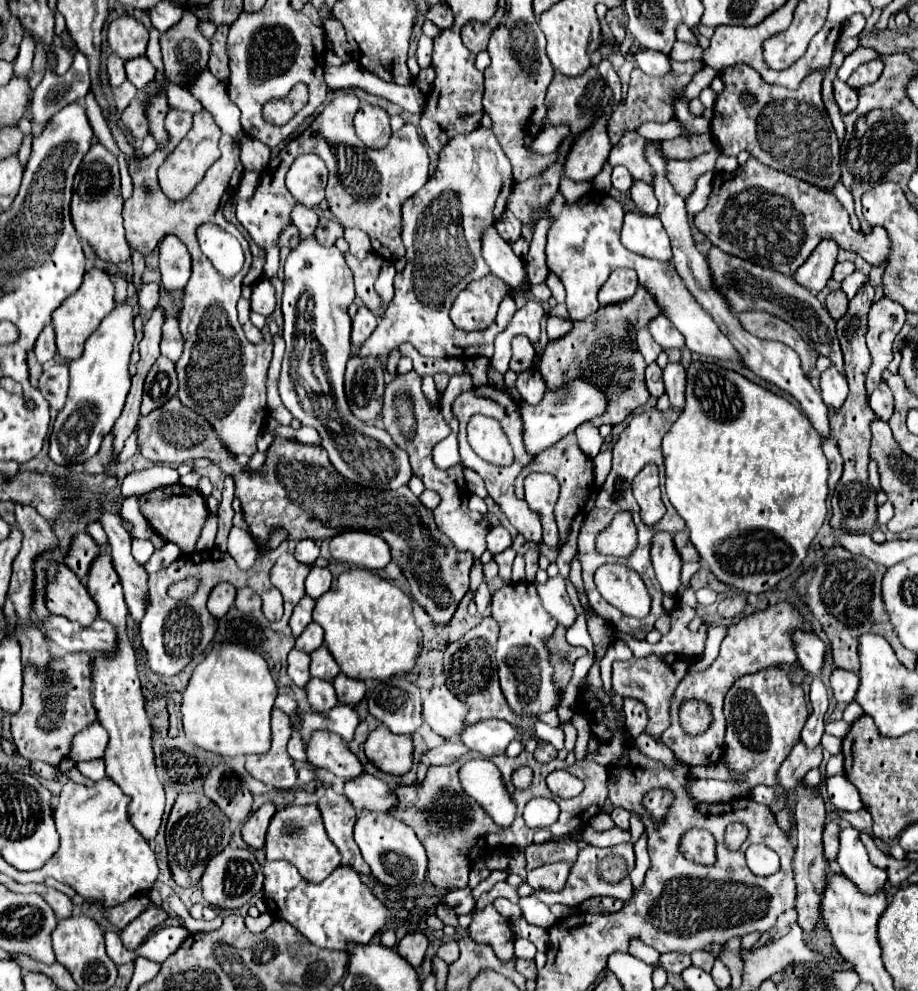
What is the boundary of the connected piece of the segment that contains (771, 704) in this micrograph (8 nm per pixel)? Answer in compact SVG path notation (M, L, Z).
M770 667L764 671L758 671L754 675L740 677L728 691L724 701L724 715L726 715L726 753L724 753L724 765L742 775L742 781L700 781L694 779L688 783L688 795L696 801L712 801L712 803L728 803L732 799L748 795L748 789L756 785L776 785L776 771L782 765L782 761L790 755L792 747L800 741L800 731L808 719L808 707L804 701L804 693L800 685L792 685L792 679L786 669L782 667Z

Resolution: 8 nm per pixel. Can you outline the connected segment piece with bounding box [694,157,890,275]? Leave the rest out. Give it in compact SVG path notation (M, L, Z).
M752 157L730 177L728 173L714 175L708 205L694 217L694 225L724 253L784 275L794 275L822 239L834 239L842 249L858 253L870 265L884 265L890 249L882 227L872 229L872 239L856 233L834 193L812 187L812 183L776 171Z

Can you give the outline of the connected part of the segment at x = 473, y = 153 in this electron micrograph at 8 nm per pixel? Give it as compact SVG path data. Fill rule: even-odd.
M480 127L474 133L456 135L452 143L448 143L442 149L438 167L430 177L430 181L412 199L404 201L402 205L402 243L406 247L406 267L394 277L394 299L386 305L384 315L380 317L378 327L374 329L374 335L370 335L370 339L358 349L358 353L354 353L354 357L364 359L364 357L380 355L380 359L384 359L392 349L396 349L400 343L406 341L412 343L424 357L456 357L456 359L472 359L478 355L492 357L494 337L506 329L512 315L516 313L514 299L506 297L500 303L498 315L492 321L492 325L486 327L486 331L462 331L454 327L454 323L448 317L448 311L456 295L470 281L490 273L490 267L486 265L480 253L480 231L486 225L494 225L496 219L500 219L502 209L506 211L510 193L512 193L510 161L490 129Z

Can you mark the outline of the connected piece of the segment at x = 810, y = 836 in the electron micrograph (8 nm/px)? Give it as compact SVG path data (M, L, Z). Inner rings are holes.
M802 783L796 787L798 791L798 803L796 803L796 855L794 855L794 873L796 873L796 911L798 911L798 925L810 935L816 921L820 919L820 895L824 889L824 875L828 873L828 863L822 853L822 827L826 819L824 801L818 793L814 793L810 787L804 787Z

